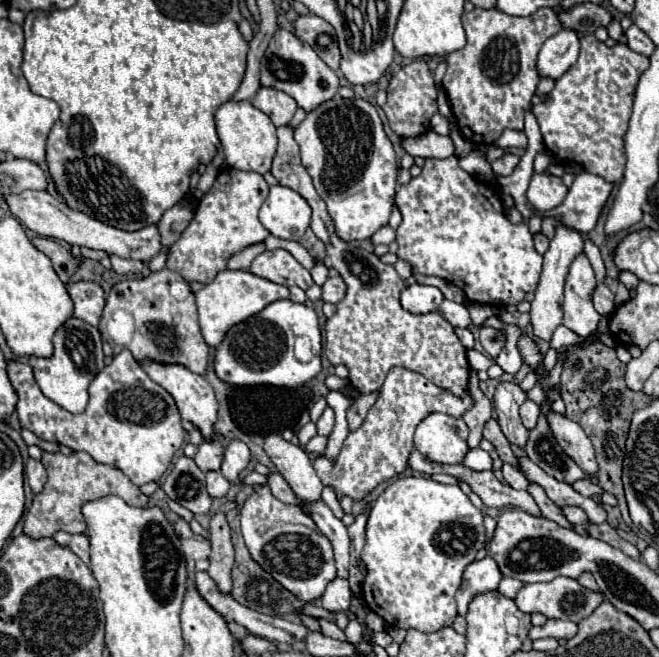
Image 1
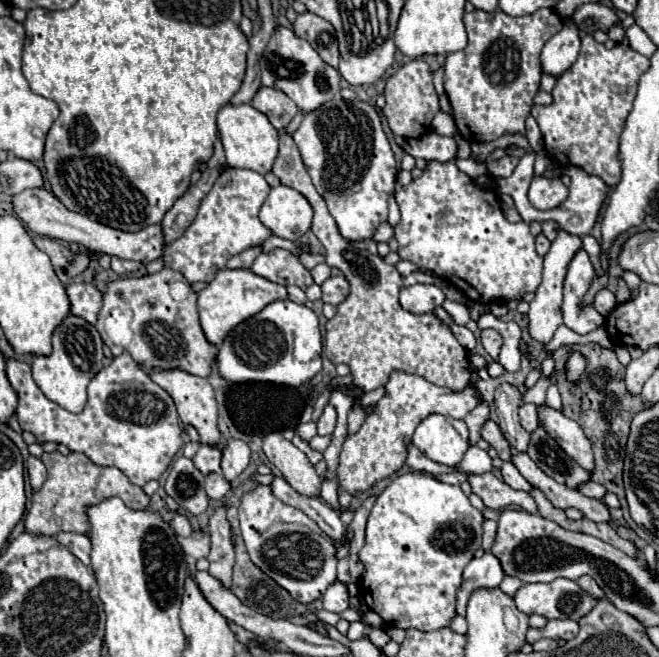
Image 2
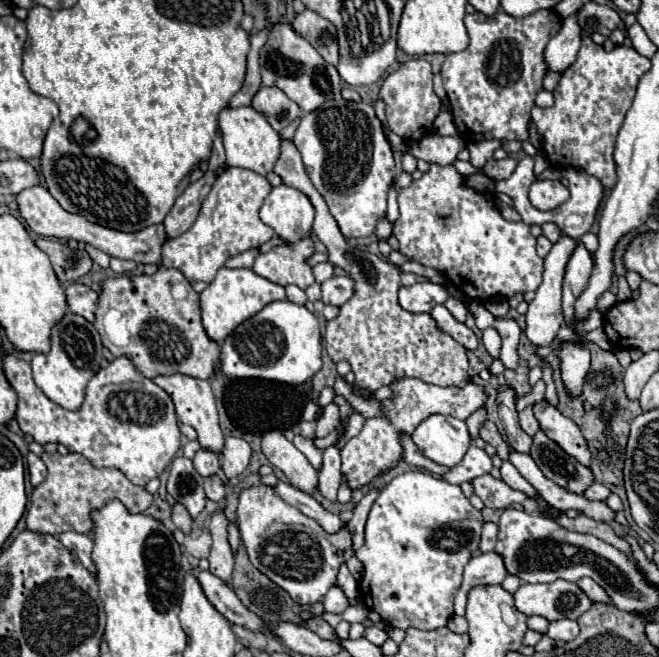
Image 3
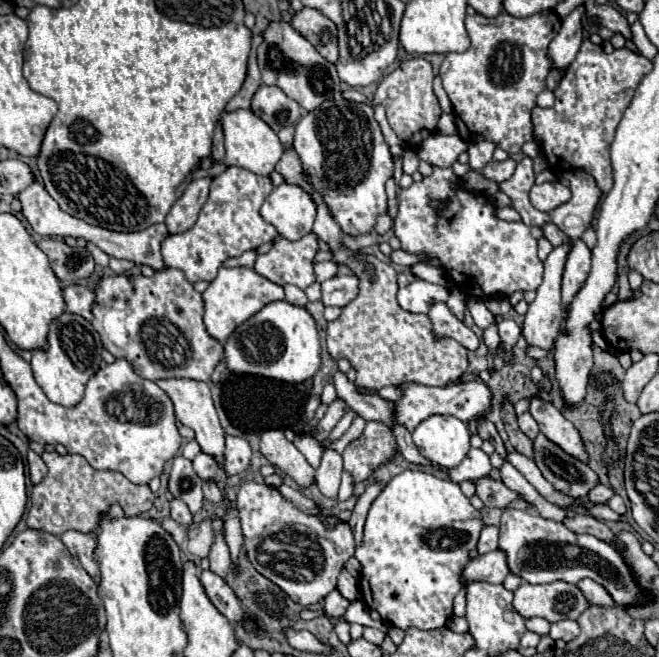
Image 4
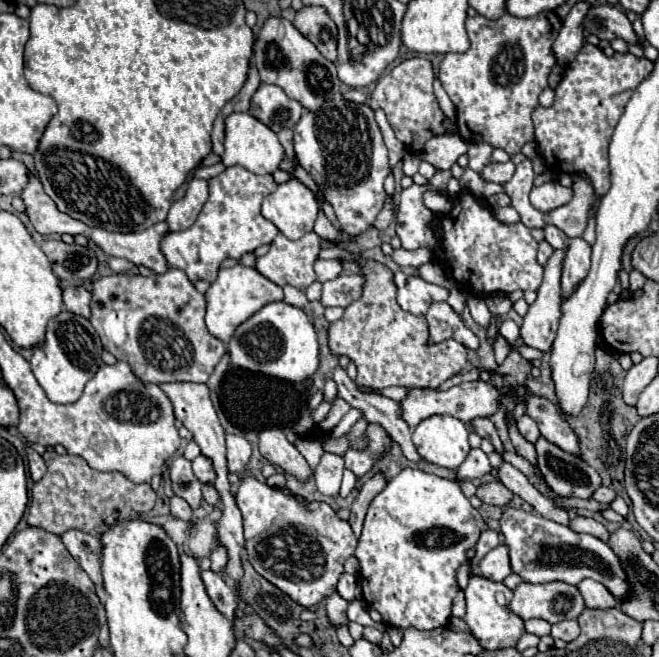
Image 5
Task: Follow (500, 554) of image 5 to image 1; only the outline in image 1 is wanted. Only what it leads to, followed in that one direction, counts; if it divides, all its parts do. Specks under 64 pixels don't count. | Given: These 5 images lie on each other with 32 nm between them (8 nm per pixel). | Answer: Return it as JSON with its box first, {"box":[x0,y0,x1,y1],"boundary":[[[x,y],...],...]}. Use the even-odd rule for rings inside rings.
{"box":[456,554,502,616],"boundary":[[[486,554],[482,560],[474,560],[466,566],[462,586],[456,592],[458,602],[458,615],[466,616],[468,602],[476,592],[488,592],[496,590],[502,580],[502,572],[498,572],[498,564],[494,564],[494,558]]]}

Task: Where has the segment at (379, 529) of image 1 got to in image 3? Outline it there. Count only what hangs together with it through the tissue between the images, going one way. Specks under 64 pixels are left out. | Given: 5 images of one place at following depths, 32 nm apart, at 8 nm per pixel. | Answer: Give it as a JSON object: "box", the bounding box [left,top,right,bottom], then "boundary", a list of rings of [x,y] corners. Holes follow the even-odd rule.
{"box":[356,470,482,630],"boundary":[[[410,470],[396,476],[376,498],[366,522],[366,540],[356,558],[364,566],[360,580],[362,598],[370,610],[376,610],[388,626],[436,630],[448,624],[454,614],[454,594],[462,584],[462,570],[470,560],[472,548],[480,542],[482,514],[468,502],[460,486],[436,478],[428,472]]]}

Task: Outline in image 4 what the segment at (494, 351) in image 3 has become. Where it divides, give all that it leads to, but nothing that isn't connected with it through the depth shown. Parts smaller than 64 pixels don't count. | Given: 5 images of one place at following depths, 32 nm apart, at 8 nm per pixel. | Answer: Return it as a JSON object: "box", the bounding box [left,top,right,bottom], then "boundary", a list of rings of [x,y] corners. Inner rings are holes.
{"box":[484,324,500,354],"boundary":[[[494,324],[484,330],[484,342],[486,342],[486,346],[496,354],[496,348],[498,348],[498,344],[500,344],[500,336],[498,336],[498,330],[496,330]]]}

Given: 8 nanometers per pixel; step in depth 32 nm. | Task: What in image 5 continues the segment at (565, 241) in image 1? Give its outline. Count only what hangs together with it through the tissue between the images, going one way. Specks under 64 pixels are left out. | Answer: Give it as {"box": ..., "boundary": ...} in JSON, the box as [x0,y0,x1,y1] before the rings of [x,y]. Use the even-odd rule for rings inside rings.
{"box":[520,250,564,352],"boundary":[[[554,250],[552,258],[544,268],[544,280],[538,288],[538,298],[530,306],[528,314],[524,316],[524,324],[520,326],[522,342],[540,352],[550,352],[558,330],[560,300],[562,300],[562,290],[560,290],[562,258],[564,250]]]}

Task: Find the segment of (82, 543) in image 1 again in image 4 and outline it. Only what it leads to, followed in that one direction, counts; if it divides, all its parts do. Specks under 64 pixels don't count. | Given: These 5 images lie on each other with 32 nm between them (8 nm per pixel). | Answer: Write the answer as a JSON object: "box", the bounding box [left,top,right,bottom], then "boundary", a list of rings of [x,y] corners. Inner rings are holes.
{"box":[60,530,100,584],"boundary":[[[68,530],[60,536],[64,546],[72,556],[76,556],[82,564],[82,568],[92,576],[96,584],[100,584],[100,572],[98,572],[98,562],[94,560],[94,550],[98,546],[96,534],[84,534],[78,530]]]}

